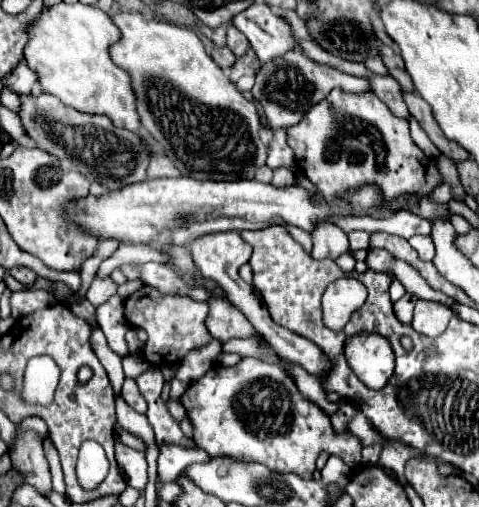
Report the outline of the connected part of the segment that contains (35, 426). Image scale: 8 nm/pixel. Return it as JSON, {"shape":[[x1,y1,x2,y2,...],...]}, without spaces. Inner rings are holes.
{"shape":[[25,418,21,422,21,432,35,432,43,440,47,436,47,424,41,418]]}

